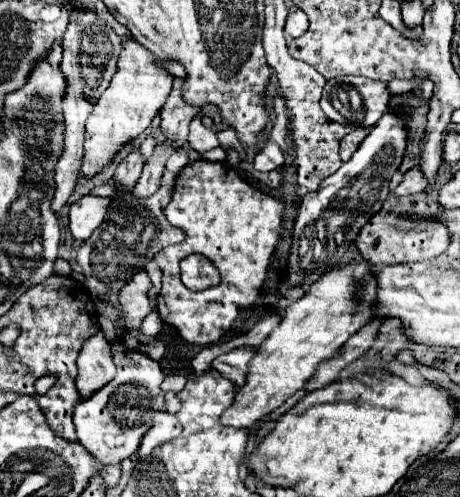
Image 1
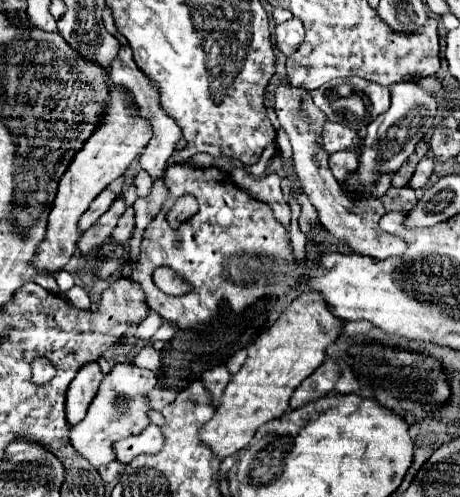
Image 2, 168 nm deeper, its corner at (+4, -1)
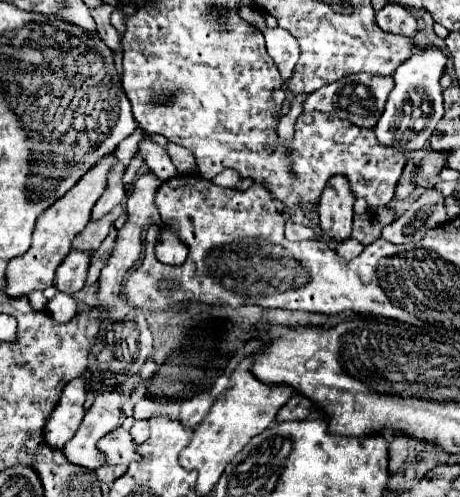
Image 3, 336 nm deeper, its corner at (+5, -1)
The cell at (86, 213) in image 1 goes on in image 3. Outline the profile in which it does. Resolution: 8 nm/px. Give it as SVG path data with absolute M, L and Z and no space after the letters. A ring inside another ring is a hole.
M116 162L110 170L108 176L108 186L104 190L104 194L98 198L98 202L92 208L92 216L90 220L100 220L100 216L106 216L114 206L122 204L124 200L124 184L122 184L122 176L124 176L124 166L120 162Z

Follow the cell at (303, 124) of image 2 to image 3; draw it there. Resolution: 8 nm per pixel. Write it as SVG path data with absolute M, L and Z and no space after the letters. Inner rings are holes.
M384 206L384 208L368 208L364 214L354 214L352 238L362 242L364 246L372 244L384 228L384 212L394 212L394 210Z

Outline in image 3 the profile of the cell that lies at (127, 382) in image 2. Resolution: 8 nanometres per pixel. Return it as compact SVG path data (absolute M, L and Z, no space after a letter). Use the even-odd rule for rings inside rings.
M118 388L104 390L98 394L90 410L86 412L78 432L64 446L68 462L96 470L106 462L106 456L98 450L98 440L120 426L124 394Z

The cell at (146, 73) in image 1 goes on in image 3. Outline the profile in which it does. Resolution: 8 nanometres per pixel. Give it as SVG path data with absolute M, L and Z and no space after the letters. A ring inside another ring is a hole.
M116 154L104 156L104 160L98 160L60 200L56 200L46 212L42 212L42 216L36 220L32 246L28 248L28 252L24 256L16 256L8 264L8 270L6 270L8 286L4 290L8 296L14 296L14 298L18 298L22 294L28 296L32 290L46 290L48 286L52 286L56 268L68 256L68 252L72 248L72 240L90 222L90 210L96 204L96 200L100 198L100 194L104 192L104 186L108 182L108 172L110 172L112 164L116 164L116 162L118 162Z

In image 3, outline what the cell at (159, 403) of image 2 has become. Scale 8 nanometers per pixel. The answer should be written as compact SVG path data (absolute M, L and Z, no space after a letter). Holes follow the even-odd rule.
M144 396L136 406L134 406L134 418L154 418L154 416L170 416L178 418L180 414L180 402L160 402L150 396Z

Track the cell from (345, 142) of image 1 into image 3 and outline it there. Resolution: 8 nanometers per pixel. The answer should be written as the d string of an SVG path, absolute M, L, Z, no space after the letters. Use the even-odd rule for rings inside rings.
M332 176L318 204L320 226L330 238L334 240L350 238L354 202L356 202L356 196L352 196L352 188L348 188L348 182L344 182L344 176Z

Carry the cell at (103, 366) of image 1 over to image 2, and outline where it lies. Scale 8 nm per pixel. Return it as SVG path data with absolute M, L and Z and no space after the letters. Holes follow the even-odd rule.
M97 362L87 364L85 368L81 368L81 372L77 372L77 376L67 388L67 400L65 400L65 414L69 426L75 426L77 422L81 422L81 418L85 418L85 412L93 396L97 394L101 380L103 374Z

